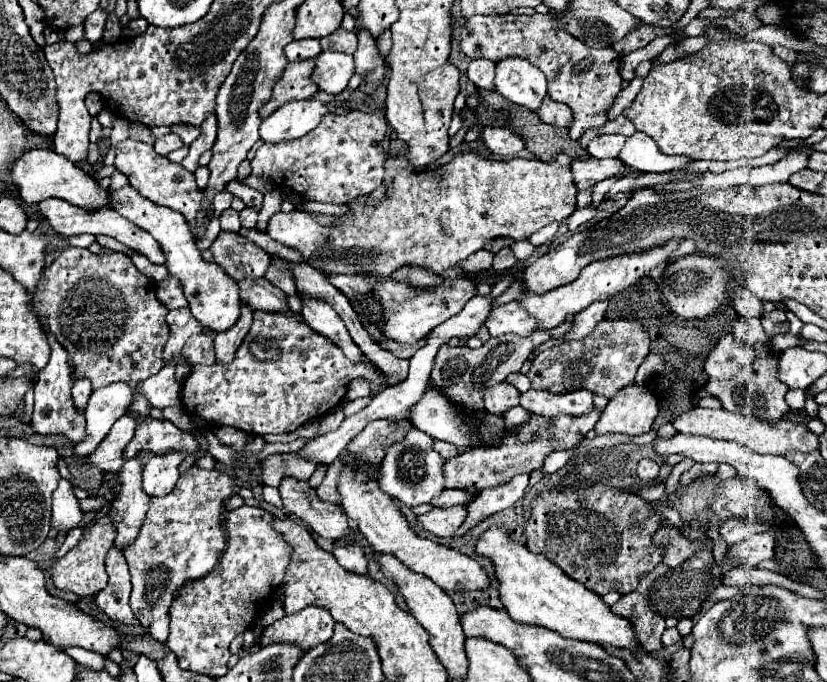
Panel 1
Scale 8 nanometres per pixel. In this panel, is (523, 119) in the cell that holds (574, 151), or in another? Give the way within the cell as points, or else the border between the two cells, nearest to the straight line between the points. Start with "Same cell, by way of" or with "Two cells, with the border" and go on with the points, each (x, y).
Same cell, by way of (539, 132)

